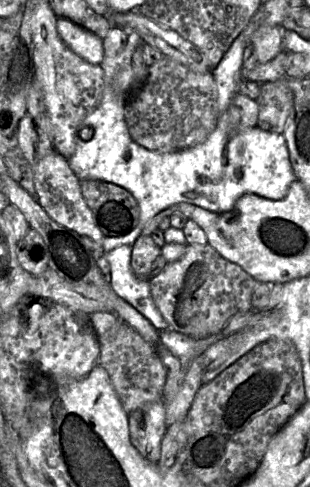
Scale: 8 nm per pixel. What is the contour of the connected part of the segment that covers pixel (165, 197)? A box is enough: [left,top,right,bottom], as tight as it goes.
[68,31,294,252]

